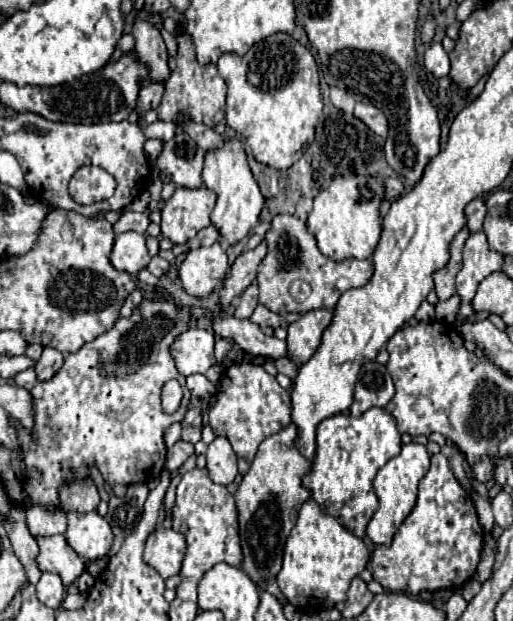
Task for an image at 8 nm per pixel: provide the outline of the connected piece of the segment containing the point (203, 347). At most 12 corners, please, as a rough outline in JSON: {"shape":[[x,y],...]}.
{"shape":[[193,326],[171,348],[179,372],[205,374],[215,364],[215,336]]}

